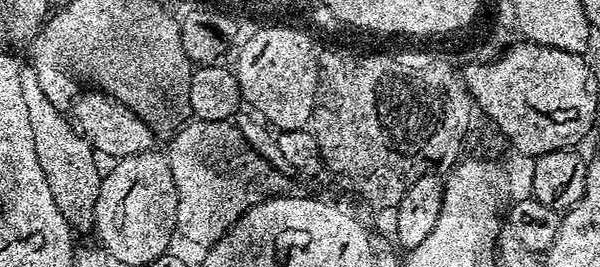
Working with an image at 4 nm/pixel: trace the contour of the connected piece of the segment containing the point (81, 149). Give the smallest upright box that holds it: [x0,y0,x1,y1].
[21,70,103,233]

